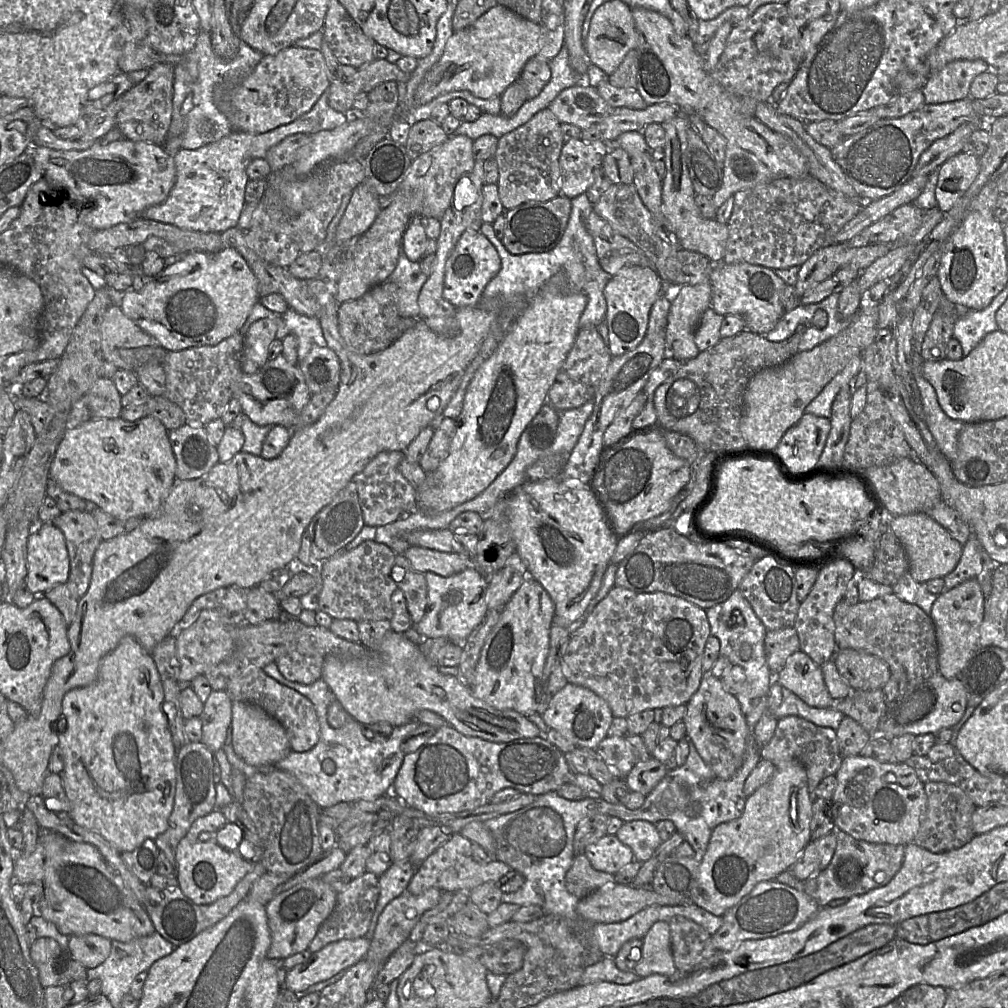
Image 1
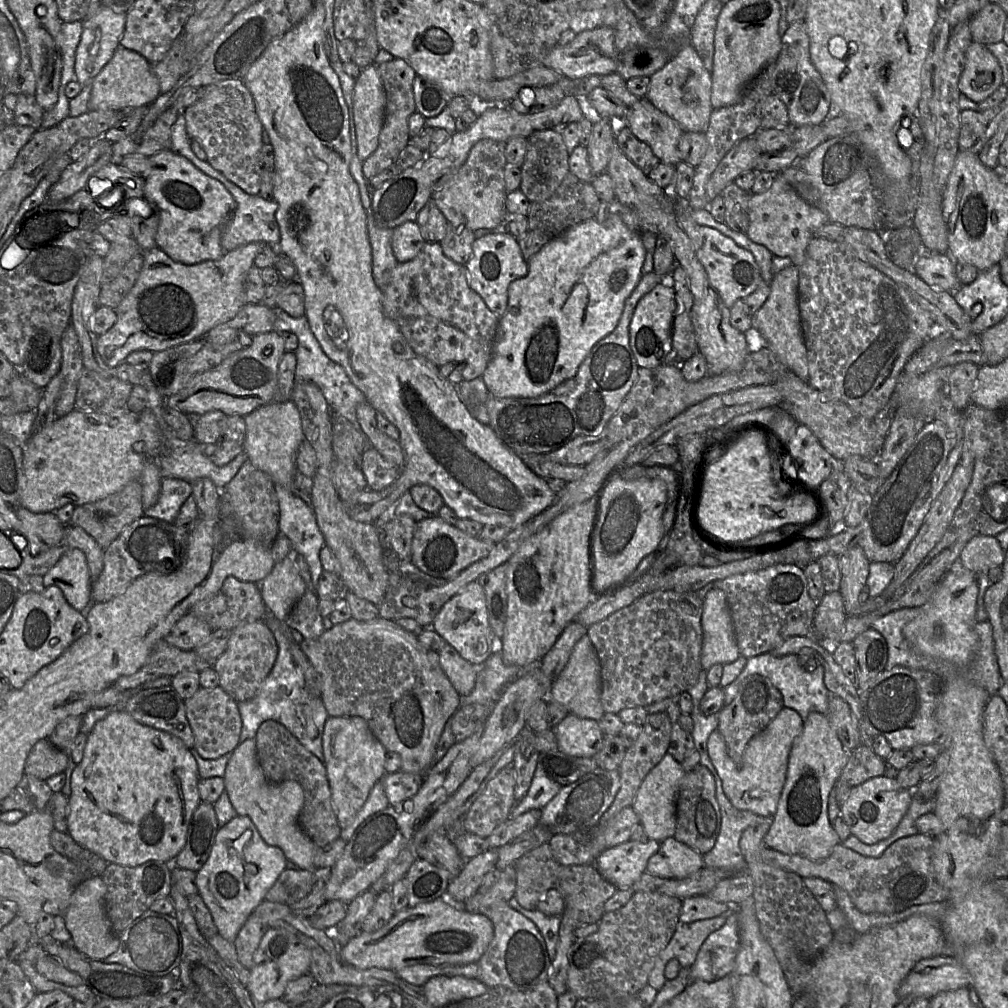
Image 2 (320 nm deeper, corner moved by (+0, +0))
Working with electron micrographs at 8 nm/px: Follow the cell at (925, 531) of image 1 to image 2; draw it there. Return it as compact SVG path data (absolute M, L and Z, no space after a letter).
M975 536L963 548L959 562L974 572L987 572L989 568L1001 566L1005 560L1003 550L996 536Z

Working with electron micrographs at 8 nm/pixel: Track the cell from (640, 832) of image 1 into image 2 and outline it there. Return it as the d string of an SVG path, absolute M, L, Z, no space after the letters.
M669 837L660 842L659 850L649 858L646 873L661 878L683 879L704 866L700 853Z

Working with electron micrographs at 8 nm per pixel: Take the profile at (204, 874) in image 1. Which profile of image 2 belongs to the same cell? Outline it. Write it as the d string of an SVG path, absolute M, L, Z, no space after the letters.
M237 815L217 831L210 855L196 872L196 886L209 909L219 934L230 942L235 939L254 909L265 900L268 890L286 868L282 850L264 842L247 816Z

